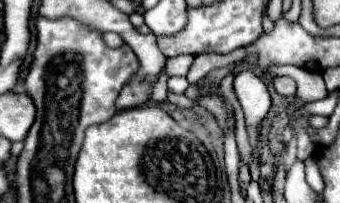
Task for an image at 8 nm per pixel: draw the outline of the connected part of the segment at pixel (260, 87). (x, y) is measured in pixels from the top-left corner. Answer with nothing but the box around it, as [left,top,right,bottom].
[234,71,270,181]

